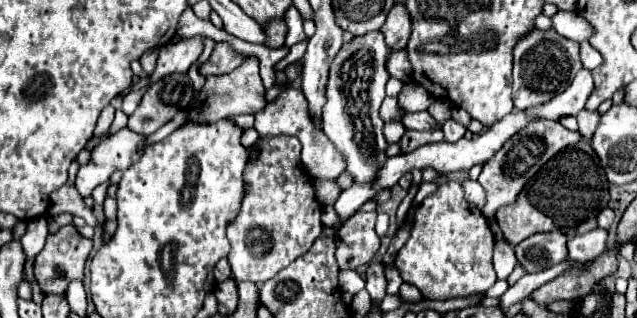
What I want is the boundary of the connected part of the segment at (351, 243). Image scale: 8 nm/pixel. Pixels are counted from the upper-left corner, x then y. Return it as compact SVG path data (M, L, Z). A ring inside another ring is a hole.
M356 212L338 232L336 260L340 270L356 270L370 264L380 250L380 238L374 230L376 212Z

